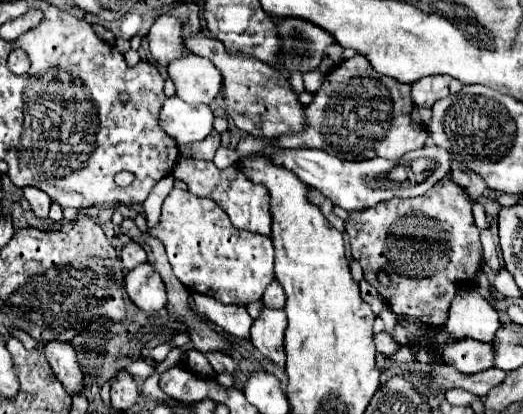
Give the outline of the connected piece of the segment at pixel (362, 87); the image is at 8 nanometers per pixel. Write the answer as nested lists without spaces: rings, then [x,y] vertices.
[[[354,55],[352,59],[346,59],[340,65],[340,71],[338,69],[330,71],[322,87],[314,93],[314,101],[304,109],[304,117],[306,117],[304,131],[292,135],[280,135],[274,139],[246,135],[244,139],[240,139],[236,151],[238,157],[244,159],[256,155],[266,145],[276,145],[276,147],[290,147],[290,149],[292,147],[322,149],[346,161],[364,161],[374,157],[400,159],[404,153],[424,147],[428,139],[428,131],[424,129],[424,125],[414,123],[410,119],[410,111],[412,111],[410,85],[398,83],[392,77],[384,77],[372,71],[372,67],[364,63],[364,57]]]

